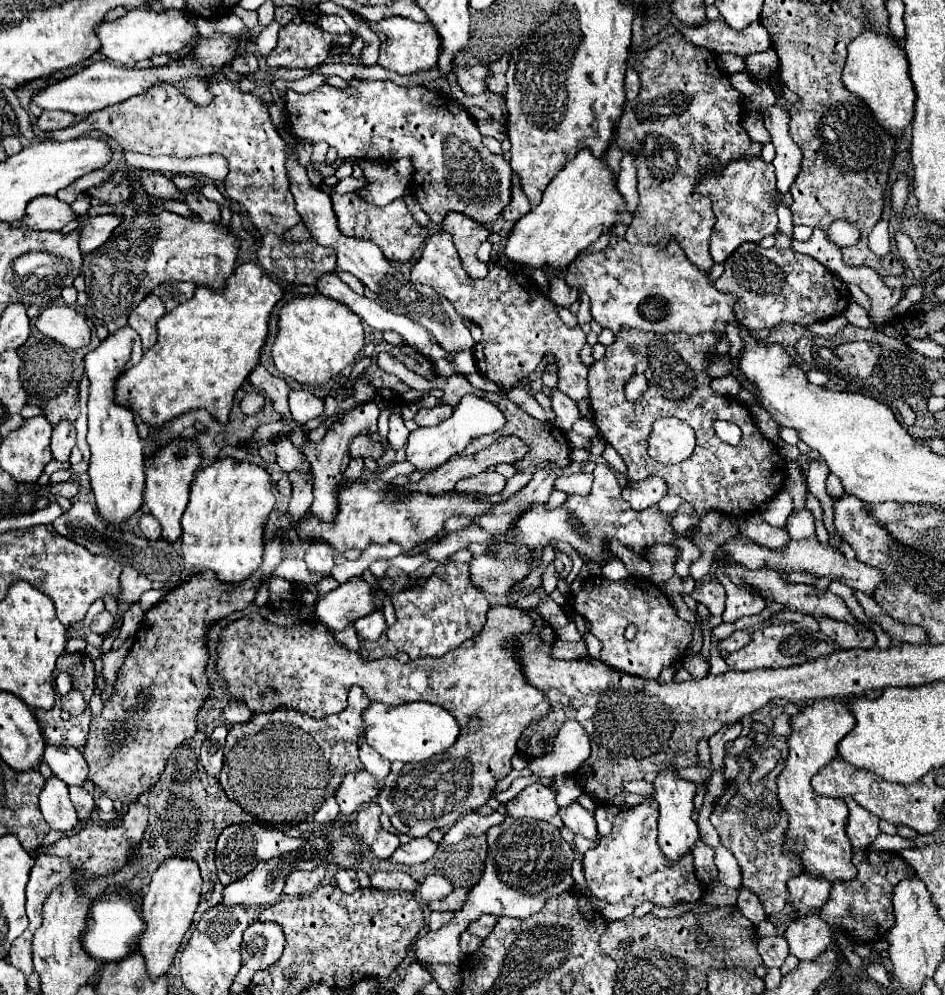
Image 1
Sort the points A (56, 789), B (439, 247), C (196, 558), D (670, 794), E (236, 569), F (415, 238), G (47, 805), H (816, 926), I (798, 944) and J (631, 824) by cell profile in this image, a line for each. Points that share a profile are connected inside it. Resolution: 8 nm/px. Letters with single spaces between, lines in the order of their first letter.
A G
B
C E
D
F
H I
J

